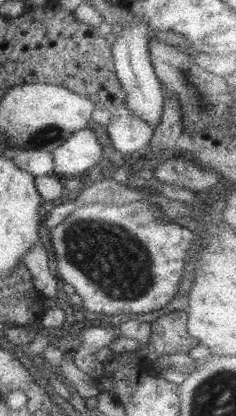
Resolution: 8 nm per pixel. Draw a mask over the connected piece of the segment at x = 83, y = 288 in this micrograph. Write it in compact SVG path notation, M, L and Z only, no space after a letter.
M143 201L125 203L120 206L110 203L87 203L86 205L79 205L64 221L47 231L51 236L52 249L54 249L54 255L56 255L57 277L62 279L63 283L68 283L68 285L74 287L76 295L79 295L82 300L85 315L94 312L101 317L123 314L126 318L131 318L138 313L150 313L150 311L160 309L174 297L174 293L178 291L180 277L184 273L184 263L186 263L184 259L186 259L186 255L190 255L190 249L194 247L194 241L204 241L204 239L194 235L194 233L190 233L192 229L182 229L182 227L176 227L174 223L160 223L158 215L159 208L156 204L150 203L146 205Z

